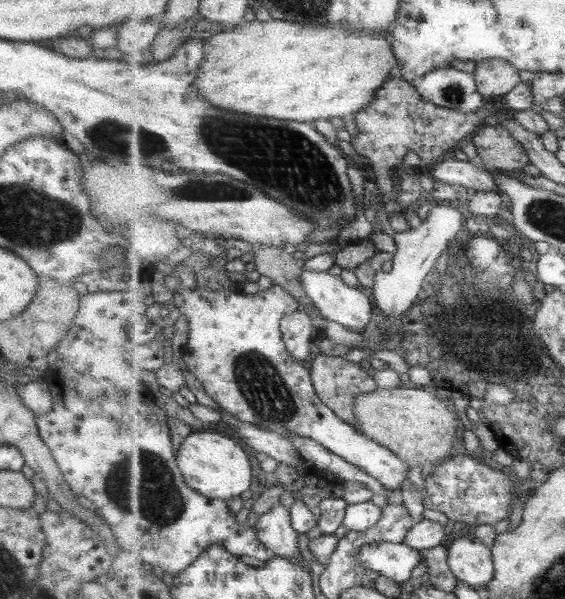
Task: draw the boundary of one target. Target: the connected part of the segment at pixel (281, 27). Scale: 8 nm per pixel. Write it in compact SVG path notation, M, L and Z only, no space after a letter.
M268 20L268 22L256 22L244 21L242 24L237 25L233 29L222 30L220 33L208 33L205 35L205 47L204 56L205 62L202 61L199 68L196 87L198 87L198 93L202 95L212 106L216 108L226 108L226 110L232 110L232 112L242 112L242 114L252 114L252 116L266 116L266 118L276 118L276 120L294 120L294 122L306 122L312 123L314 120L328 120L328 118L344 118L353 117L359 110L370 104L371 100L374 100L376 92L386 84L388 78L395 76L398 72L399 66L396 64L396 57L391 47L392 38L390 38L390 32L379 32L379 34L371 34L371 32L365 32L360 36L354 36L352 32L340 30L340 28L334 28L334 26L296 26L296 24L290 24L286 20Z

